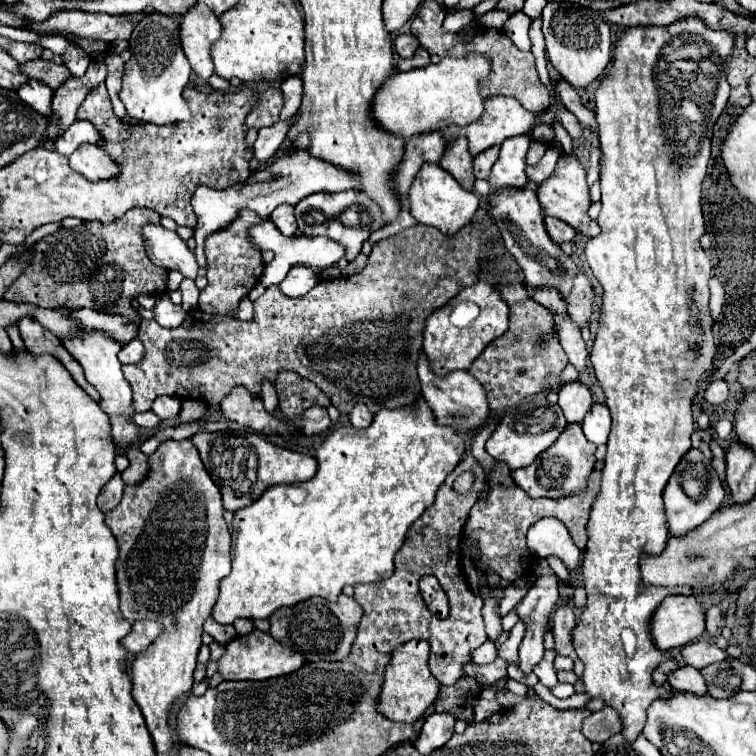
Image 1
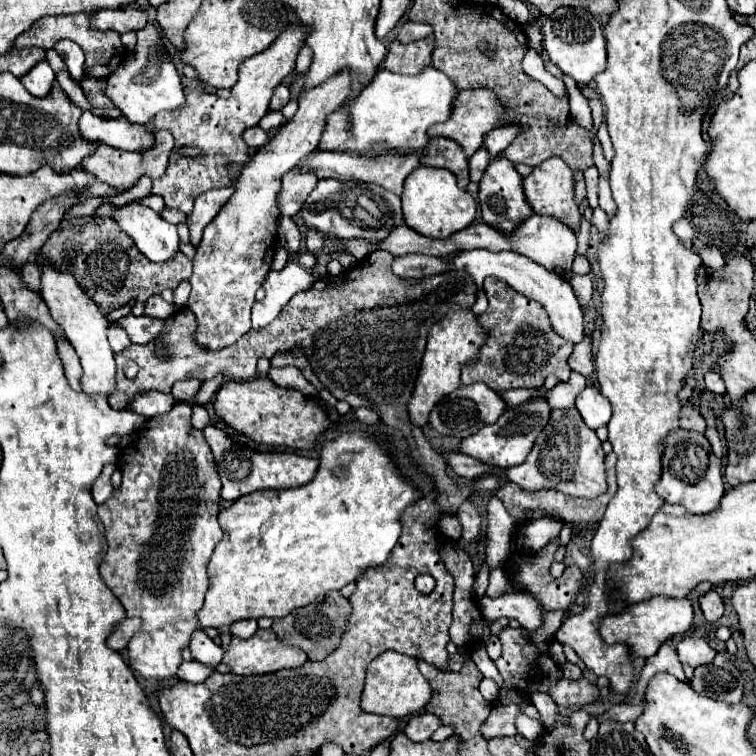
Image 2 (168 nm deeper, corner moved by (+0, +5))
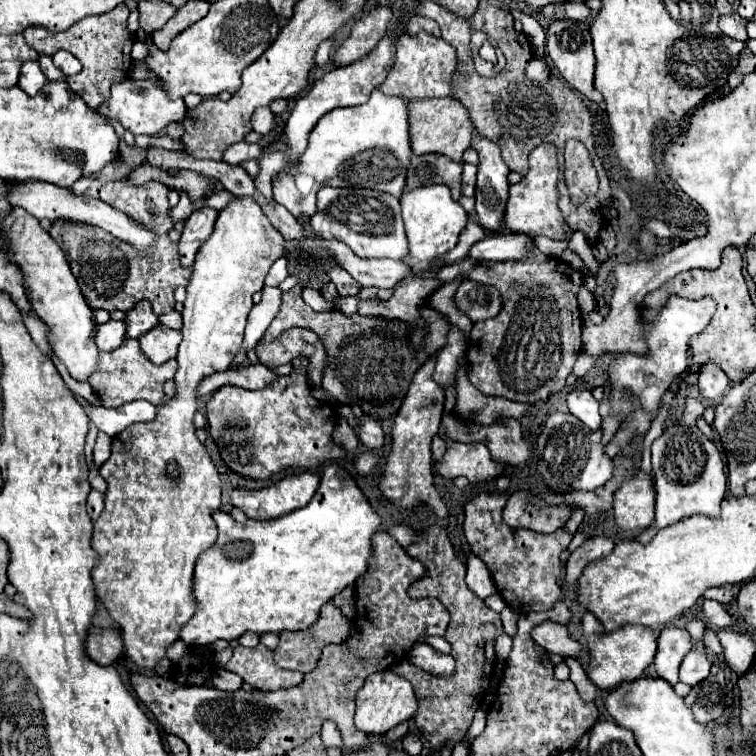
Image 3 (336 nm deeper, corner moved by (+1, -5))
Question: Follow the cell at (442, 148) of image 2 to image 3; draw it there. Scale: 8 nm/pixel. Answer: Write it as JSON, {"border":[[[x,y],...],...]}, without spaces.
{"border":[[[412,155],[410,167],[406,173],[406,189],[426,187],[432,183],[448,185],[452,191],[452,199],[458,201],[460,193],[460,175],[462,163],[456,163],[444,155]]]}

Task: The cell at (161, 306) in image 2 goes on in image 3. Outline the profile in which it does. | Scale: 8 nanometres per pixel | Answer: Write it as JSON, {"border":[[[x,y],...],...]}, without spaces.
{"border":[[[140,301],[136,303],[130,311],[126,311],[126,333],[128,337],[134,337],[138,339],[140,335],[144,335],[146,331],[154,329],[158,325],[158,317],[152,313],[152,307],[150,307],[150,301]]]}

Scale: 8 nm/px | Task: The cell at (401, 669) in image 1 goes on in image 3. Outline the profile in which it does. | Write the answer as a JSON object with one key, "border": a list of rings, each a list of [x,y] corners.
{"border":[[[380,671],[380,673],[372,673],[366,677],[366,683],[362,685],[362,689],[356,693],[356,715],[354,715],[354,725],[366,733],[368,737],[382,737],[386,731],[390,731],[392,727],[396,727],[398,723],[412,719],[414,711],[418,707],[418,701],[414,699],[414,691],[412,685],[394,675],[392,671]]]}

